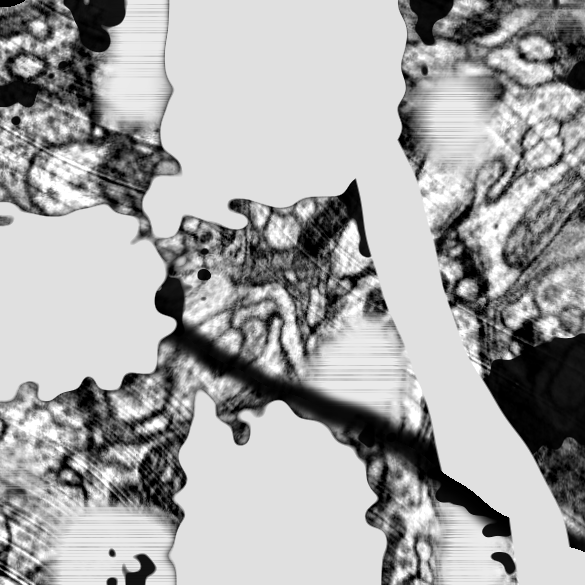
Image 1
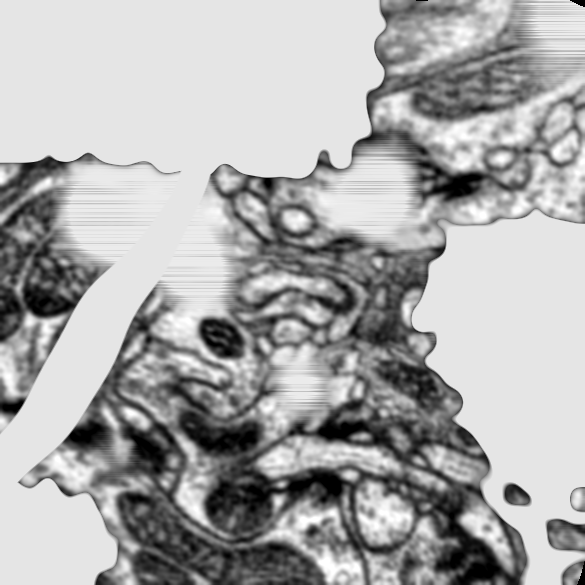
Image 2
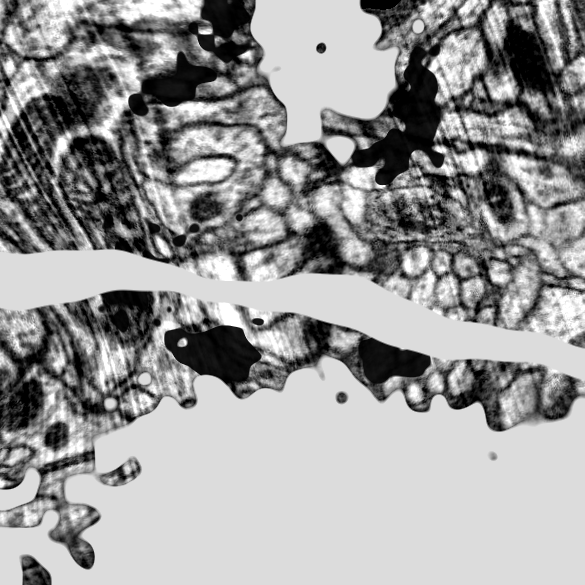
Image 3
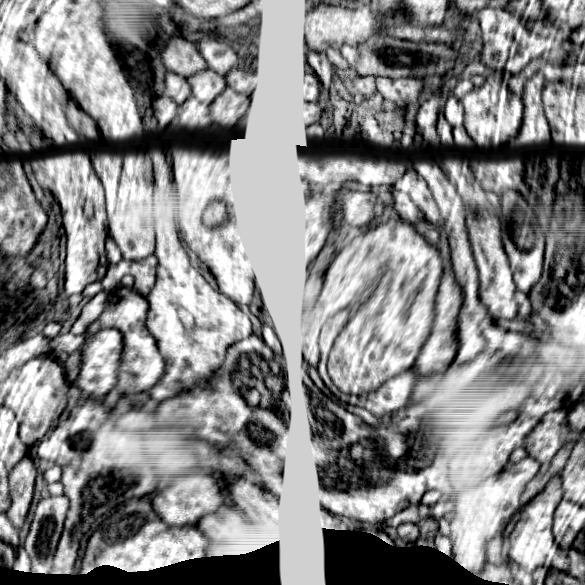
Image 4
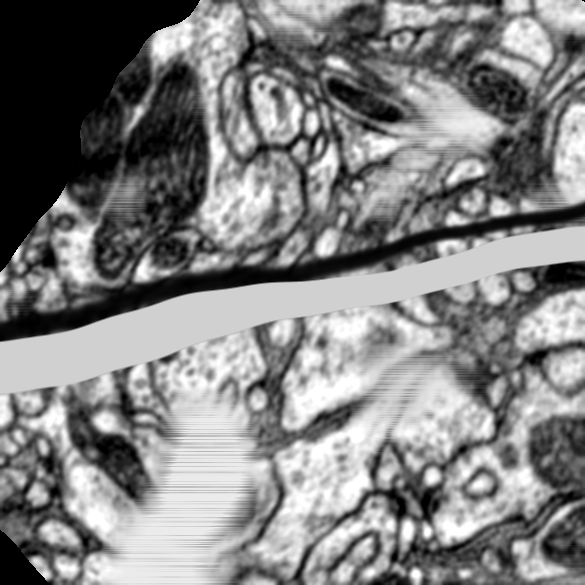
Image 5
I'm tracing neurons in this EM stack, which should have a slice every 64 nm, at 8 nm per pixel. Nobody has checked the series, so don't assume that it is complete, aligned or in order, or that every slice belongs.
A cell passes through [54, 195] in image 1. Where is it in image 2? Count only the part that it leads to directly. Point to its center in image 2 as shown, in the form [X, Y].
[381, 516]

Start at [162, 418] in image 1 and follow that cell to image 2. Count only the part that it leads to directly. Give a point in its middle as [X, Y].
[137, 339]

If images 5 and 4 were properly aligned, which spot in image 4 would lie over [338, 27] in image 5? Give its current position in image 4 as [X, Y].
[485, 1]

